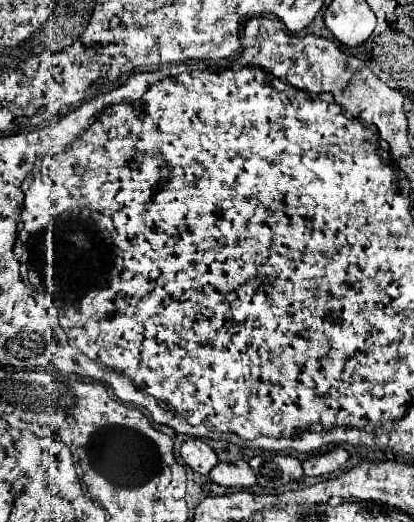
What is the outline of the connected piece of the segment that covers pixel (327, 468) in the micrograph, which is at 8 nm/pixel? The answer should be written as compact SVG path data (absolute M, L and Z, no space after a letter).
M337 446L331 452L325 452L325 454L319 454L319 456L311 456L307 460L303 460L303 472L305 472L305 476L331 474L341 464L345 464L347 458L349 458L349 452L345 448L341 448L341 446Z

